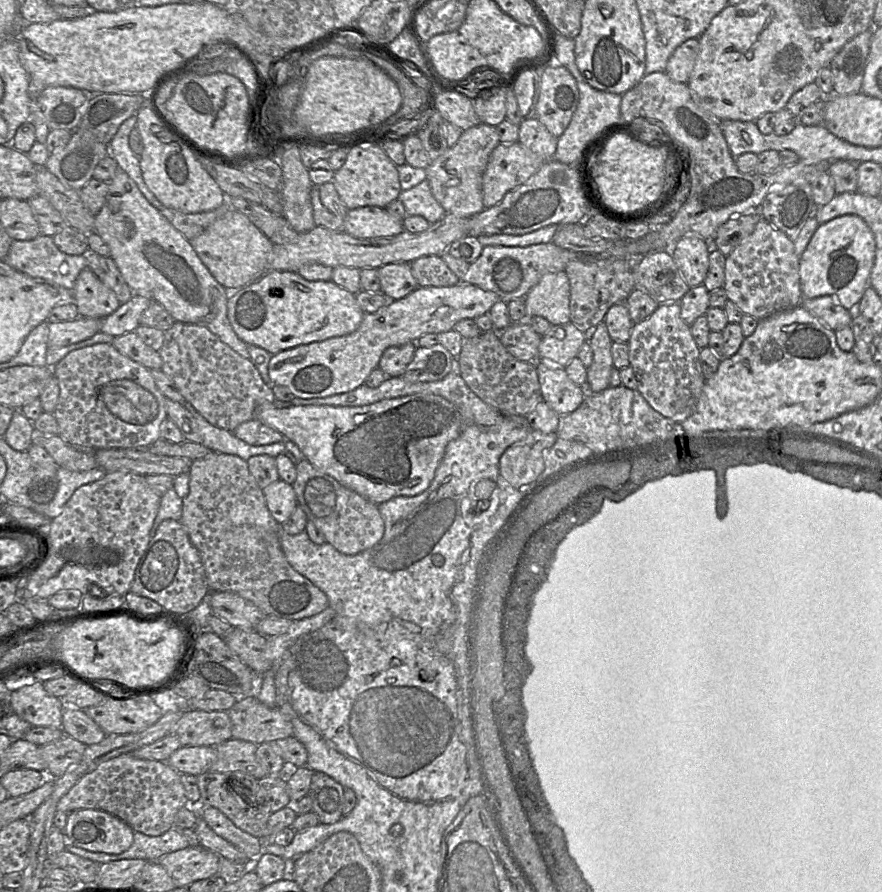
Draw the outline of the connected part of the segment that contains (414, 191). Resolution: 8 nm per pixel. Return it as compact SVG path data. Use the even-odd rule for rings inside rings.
M427 179L409 190L401 190L398 200L405 207L406 215L419 215L430 224L439 221L446 211L434 198Z

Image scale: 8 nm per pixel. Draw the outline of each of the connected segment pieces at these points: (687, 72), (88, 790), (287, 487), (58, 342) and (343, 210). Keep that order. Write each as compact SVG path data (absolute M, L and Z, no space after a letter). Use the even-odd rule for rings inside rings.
M692 38L678 46L668 60L665 73L675 82L688 83L699 54L699 39Z
M130 753L121 754L102 762L95 770L83 776L57 804L57 811L70 813L78 809L96 809L109 812L126 824L133 831L149 836L159 836L173 827L174 817L180 808L189 804L181 781L181 774L167 762L139 759Z
M281 479L263 488L262 492L269 512L279 524L287 521L298 506L293 486Z
M79 316L72 321L49 323L48 348L60 348L86 340L100 332L100 319Z
M334 183L313 185L311 189L313 218L316 226L343 231L348 208L341 201Z

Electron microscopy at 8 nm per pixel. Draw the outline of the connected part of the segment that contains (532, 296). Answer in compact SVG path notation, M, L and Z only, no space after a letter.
M565 271L547 273L528 292L524 298L526 319L520 322L529 322L532 316L542 316L552 325L561 325L570 322L570 283Z

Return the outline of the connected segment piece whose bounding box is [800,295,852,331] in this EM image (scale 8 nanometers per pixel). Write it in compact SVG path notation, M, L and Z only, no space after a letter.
M836 296L803 297L800 305L833 331L851 325L850 312L840 304Z

